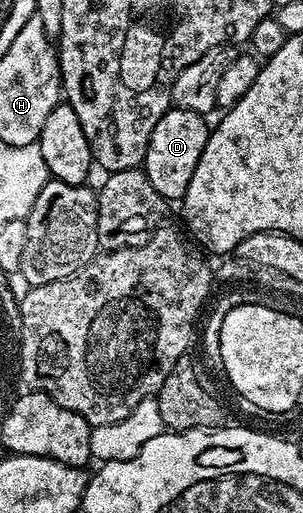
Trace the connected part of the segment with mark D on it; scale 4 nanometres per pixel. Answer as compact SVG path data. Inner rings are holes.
M172 106L157 122L157 126L153 126L141 167L149 182L153 182L153 190L157 190L157 194L161 194L168 202L182 201L185 190L189 190L193 170L197 170L197 162L201 162L201 150L205 150L209 131L209 124L205 121L202 115L193 110Z

